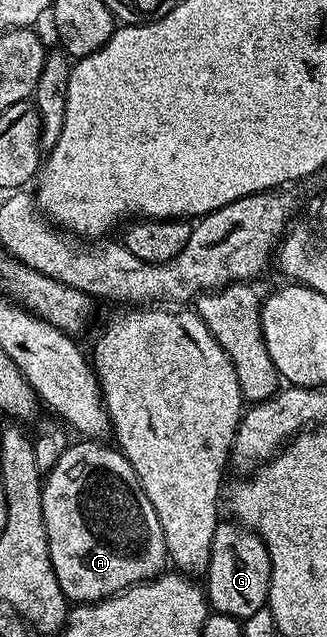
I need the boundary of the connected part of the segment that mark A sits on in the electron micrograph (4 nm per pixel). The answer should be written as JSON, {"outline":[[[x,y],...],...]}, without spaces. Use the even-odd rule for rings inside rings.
{"outline":[[[80,441],[67,446],[65,451],[58,457],[57,464],[43,476],[42,482],[42,517],[46,521],[46,537],[50,549],[50,561],[54,565],[54,573],[58,577],[58,585],[62,589],[65,599],[73,604],[99,603],[102,599],[109,599],[111,595],[119,595],[128,587],[136,587],[140,583],[146,583],[149,579],[156,578],[165,570],[169,562],[166,541],[162,537],[162,525],[158,525],[158,513],[154,513],[154,505],[150,505],[150,497],[142,489],[130,461],[115,446],[107,447],[104,441]]]}

